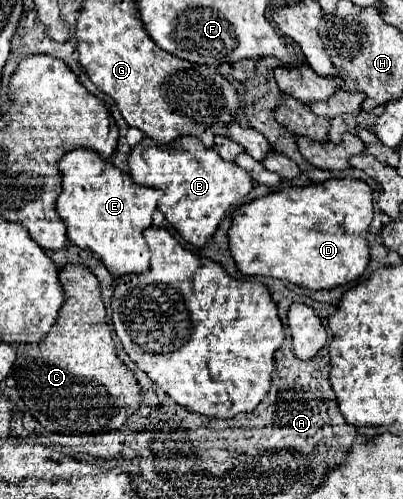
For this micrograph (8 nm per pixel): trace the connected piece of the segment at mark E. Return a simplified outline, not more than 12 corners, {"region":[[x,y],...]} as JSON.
{"region":[[89,149],[59,159],[67,237],[143,273],[161,189]]}

